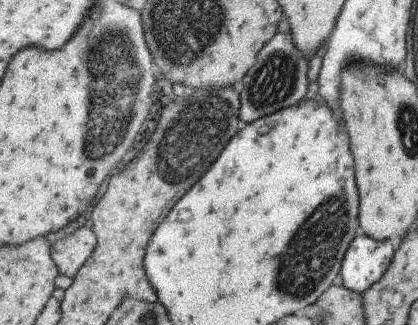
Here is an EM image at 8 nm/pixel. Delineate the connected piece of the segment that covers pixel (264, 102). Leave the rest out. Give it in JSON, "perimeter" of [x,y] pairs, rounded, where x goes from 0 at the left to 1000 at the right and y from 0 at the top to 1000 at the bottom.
{"perimeter":[[[660,102],[656,123],[646,123],[641,148],[632,148],[632,160],[622,160],[622,185],[612,191],[612,203],[603,209],[603,222],[565,265],[574,277],[574,308],[581,329],[574,332],[574,363],[584,375],[608,375],[627,363],[627,357],[646,357],[656,345],[670,345],[679,332],[694,332],[718,320],[737,289],[737,246],[744,231],[744,191],[727,172],[727,160],[718,160],[718,148],[708,148],[708,123],[699,105]]]}

